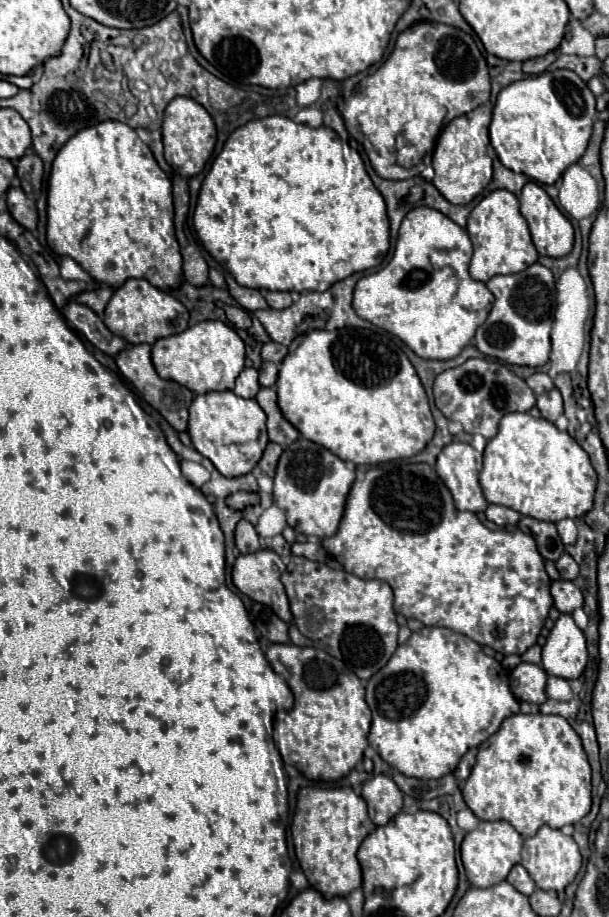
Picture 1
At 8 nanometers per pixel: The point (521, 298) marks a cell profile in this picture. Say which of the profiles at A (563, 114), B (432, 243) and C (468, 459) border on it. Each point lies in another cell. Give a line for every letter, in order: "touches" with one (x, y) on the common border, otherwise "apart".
A: apart
B: touches (489, 310)
C: apart

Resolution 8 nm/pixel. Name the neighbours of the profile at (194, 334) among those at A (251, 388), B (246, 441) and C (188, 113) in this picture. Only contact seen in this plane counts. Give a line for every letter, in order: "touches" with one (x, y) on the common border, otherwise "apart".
A: touches (237, 377)
B: touches (214, 391)
C: apart

